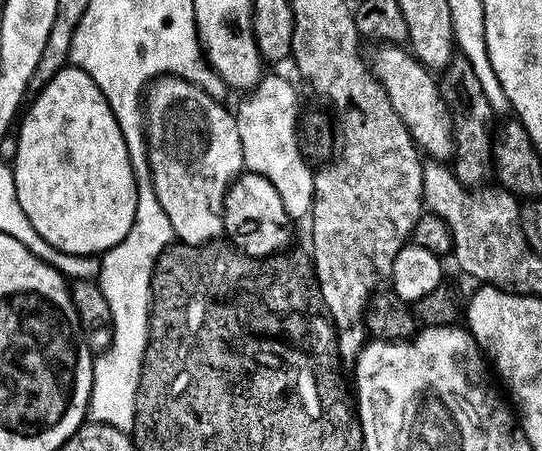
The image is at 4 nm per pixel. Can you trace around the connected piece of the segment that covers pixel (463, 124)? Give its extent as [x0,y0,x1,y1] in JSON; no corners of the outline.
[439,53,495,189]

